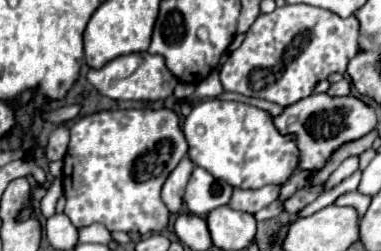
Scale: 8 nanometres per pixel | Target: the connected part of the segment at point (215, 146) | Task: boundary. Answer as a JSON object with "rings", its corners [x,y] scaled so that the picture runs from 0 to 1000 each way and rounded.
{"rings":[[[528,398],[507,422],[501,454],[480,486],[480,526],[496,566],[496,629],[538,669],[575,717],[591,717],[612,749],[685,749],[696,733],[743,733],[780,669],[785,606],[769,566],[769,542],[743,542],[722,518],[711,454],[638,406],[591,406],[591,398]]]}

